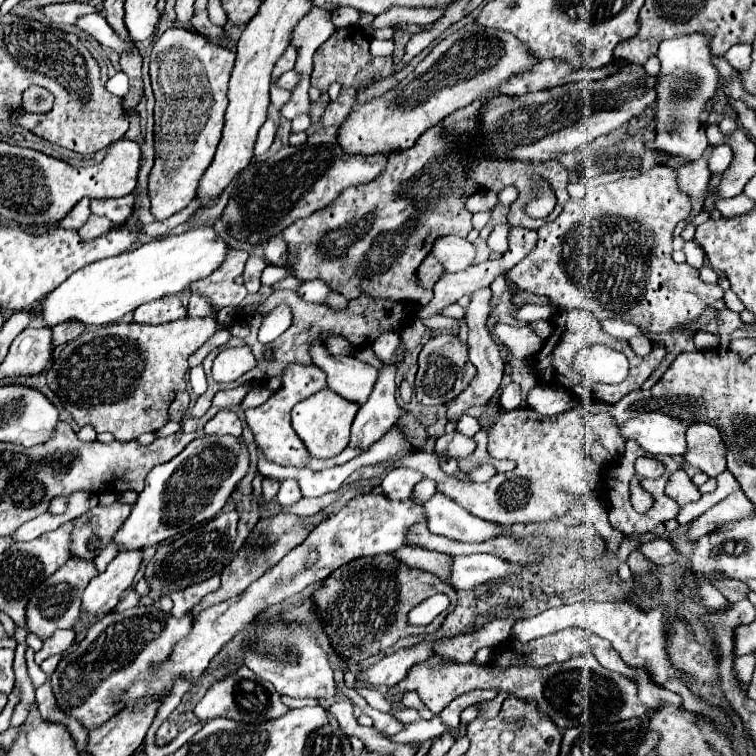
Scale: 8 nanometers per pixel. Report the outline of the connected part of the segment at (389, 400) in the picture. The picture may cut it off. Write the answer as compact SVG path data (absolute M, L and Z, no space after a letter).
M401 341L399 347L395 349L395 361L393 361L393 363L381 361L375 389L373 389L373 393L369 395L367 403L363 403L361 409L357 411L357 417L355 417L353 427L351 427L351 445L353 445L353 447L359 447L359 449L367 451L375 441L379 441L379 439L391 429L393 423L397 423L399 417L403 417L403 415L407 413L403 407L399 407L399 403L397 403L397 399L395 399L395 389L397 389L397 385L395 385L395 371L397 371L397 365L405 359L405 355L407 355L407 347L405 347L405 343Z

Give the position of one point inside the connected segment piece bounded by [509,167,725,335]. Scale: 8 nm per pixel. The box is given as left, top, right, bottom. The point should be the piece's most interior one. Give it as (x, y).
(616, 241)

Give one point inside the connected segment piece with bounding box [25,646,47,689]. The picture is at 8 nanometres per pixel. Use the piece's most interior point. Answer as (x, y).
(38, 677)

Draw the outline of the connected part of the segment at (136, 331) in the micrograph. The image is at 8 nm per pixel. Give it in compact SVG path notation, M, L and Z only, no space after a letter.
M179 319L163 325L143 323L113 323L95 331L83 331L77 339L55 353L53 367L47 371L47 385L59 397L63 407L73 415L79 427L91 425L97 433L109 431L117 441L135 441L143 433L161 429L169 421L181 421L183 411L189 405L185 391L185 375L189 369L189 355L193 355L217 329L215 319Z

